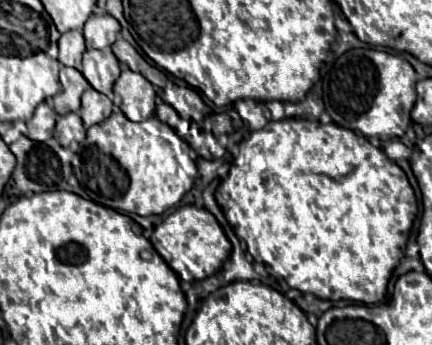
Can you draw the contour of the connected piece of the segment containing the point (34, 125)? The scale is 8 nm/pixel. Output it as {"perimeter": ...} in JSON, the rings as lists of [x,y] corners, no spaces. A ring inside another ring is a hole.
{"perimeter":[[[42,102],[36,108],[34,116],[26,122],[26,126],[28,126],[28,138],[36,140],[36,142],[44,142],[44,140],[52,138],[56,118],[58,118],[58,114],[54,112],[54,108],[48,106],[48,102]]]}

